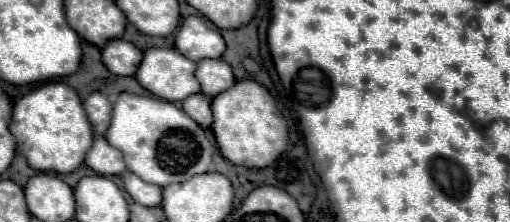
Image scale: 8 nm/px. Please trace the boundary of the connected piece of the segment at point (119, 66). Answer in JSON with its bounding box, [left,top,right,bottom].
[102,39,142,75]

